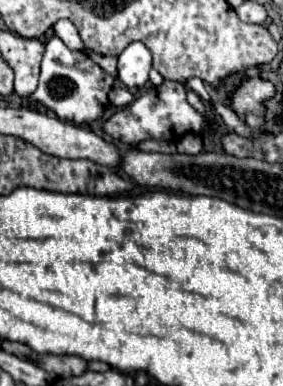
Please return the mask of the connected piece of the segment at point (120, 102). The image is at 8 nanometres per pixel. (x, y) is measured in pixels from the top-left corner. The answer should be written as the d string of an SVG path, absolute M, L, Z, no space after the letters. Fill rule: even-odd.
M115 87L109 93L109 101L115 107L125 107L125 105L129 105L133 101L133 93L129 89L125 89L125 87Z

